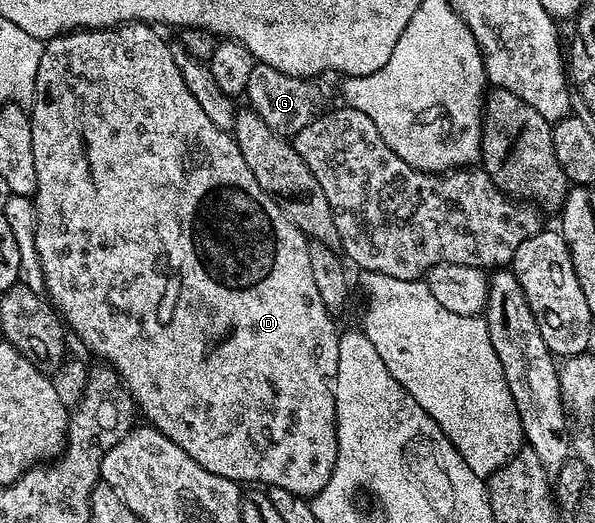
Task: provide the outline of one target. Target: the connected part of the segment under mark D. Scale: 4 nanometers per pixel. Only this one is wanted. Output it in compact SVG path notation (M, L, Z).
M135 21L133 23L120 23L116 27L96 27L93 29L79 29L68 31L65 35L58 35L49 40L42 48L40 57L40 69L36 69L36 85L34 97L28 107L30 124L32 125L32 157L36 161L36 189L33 193L35 217L37 219L35 241L36 251L39 254L40 265L43 266L44 281L46 282L45 294L49 302L56 308L59 316L64 320L65 326L71 332L78 334L78 339L94 355L99 355L99 360L105 361L113 367L125 383L126 388L132 393L137 410L147 415L149 426L155 427L164 437L168 437L192 461L196 461L208 473L216 473L216 477L230 479L239 485L265 485L266 487L279 487L288 489L292 493L303 497L313 497L328 485L328 477L332 477L332 469L336 465L338 456L338 442L336 441L336 401L334 400L334 378L340 361L340 349L338 348L339 328L334 328L335 316L326 308L324 301L320 301L320 289L316 289L316 281L312 278L312 268L308 261L308 249L310 243L305 235L299 231L292 221L276 205L276 201L256 181L252 169L248 169L248 161L244 161L244 153L240 153L238 143L233 134L228 131L216 129L211 119L200 109L196 97L188 93L188 85L184 85L184 77L180 77L180 69L176 69L176 61L170 52L171 44L165 43L157 35L155 28L149 23Z

